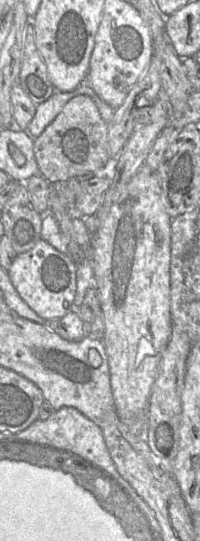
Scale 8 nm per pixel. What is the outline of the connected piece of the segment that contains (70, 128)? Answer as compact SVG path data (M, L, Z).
M86 95L70 99L53 122L34 139L34 155L39 174L51 185L104 170L110 160L108 123L102 119L94 101Z

